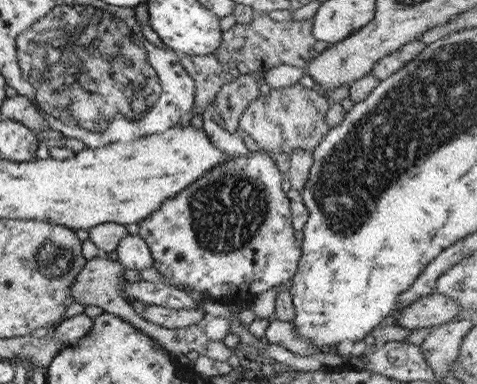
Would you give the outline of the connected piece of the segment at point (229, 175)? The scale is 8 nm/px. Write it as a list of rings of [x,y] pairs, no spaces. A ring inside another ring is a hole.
[[[249,151],[246,156],[232,156],[218,167],[206,171],[196,182],[190,183],[182,192],[165,200],[162,206],[140,222],[140,237],[149,246],[153,256],[153,266],[157,273],[172,286],[186,291],[197,303],[204,304],[208,299],[218,300],[224,296],[239,296],[243,301],[249,301],[253,296],[266,292],[291,280],[297,271],[301,257],[301,244],[296,240],[293,229],[293,216],[291,213],[292,200],[282,189],[283,175],[276,166],[275,155],[269,151]]]

